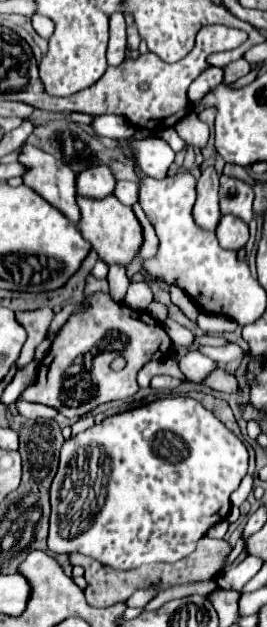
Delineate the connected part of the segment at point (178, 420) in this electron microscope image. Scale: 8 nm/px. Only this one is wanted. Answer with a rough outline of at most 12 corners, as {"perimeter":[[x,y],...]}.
{"perimeter":[[190,397],[70,437],[104,509],[48,549],[114,569],[188,557],[228,517],[244,443]]}

